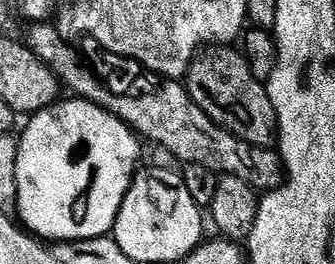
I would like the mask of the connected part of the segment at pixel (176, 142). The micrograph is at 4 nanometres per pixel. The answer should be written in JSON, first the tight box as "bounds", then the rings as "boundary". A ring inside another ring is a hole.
{"bounds":[25,22,285,191],"boundary":[[[34,22],[25,36],[26,44],[45,64],[59,77],[60,82],[74,92],[80,100],[93,102],[103,109],[108,109],[114,117],[119,117],[126,125],[130,125],[136,134],[144,138],[152,137],[159,145],[164,145],[175,157],[180,157],[187,165],[201,165],[205,169],[213,169],[216,174],[228,177],[240,177],[249,184],[254,185],[256,190],[270,191],[278,189],[285,180],[285,166],[283,158],[274,148],[266,149],[263,145],[254,145],[251,141],[246,141],[243,137],[238,137],[235,133],[230,133],[223,125],[218,125],[205,110],[204,106],[189,92],[186,84],[182,80],[171,80],[161,74],[148,71],[141,72],[140,77],[131,77],[124,82],[117,75],[107,75],[105,77],[95,73],[93,70],[81,65],[79,53],[74,48],[75,45],[62,37],[56,24],[52,22]]]}

